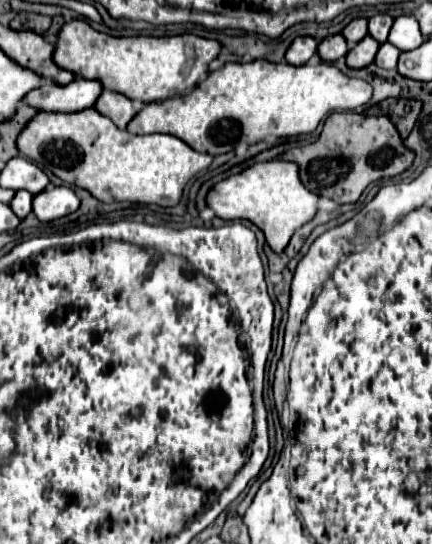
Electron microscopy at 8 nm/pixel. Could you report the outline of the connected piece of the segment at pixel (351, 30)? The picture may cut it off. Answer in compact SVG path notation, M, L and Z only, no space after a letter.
M357 17L357 19L353 19L353 21L341 31L341 35L347 39L349 47L357 45L357 43L367 35L367 19L365 19L365 17Z

